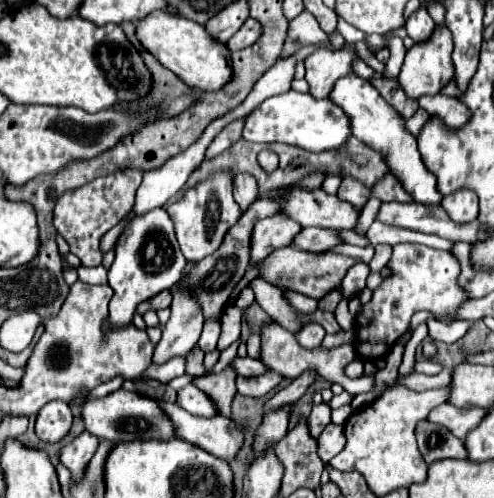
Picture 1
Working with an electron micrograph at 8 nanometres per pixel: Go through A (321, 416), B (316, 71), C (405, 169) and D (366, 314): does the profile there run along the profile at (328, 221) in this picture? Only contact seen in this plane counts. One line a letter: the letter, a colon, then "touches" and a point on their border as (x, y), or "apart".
A: apart
B: apart
C: apart
D: apart

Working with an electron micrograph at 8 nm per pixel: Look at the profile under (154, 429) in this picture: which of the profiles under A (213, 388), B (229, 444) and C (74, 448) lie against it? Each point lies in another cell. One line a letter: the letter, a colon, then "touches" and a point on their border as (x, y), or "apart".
A: apart
B: touches (165, 413)
C: touches (92, 434)

